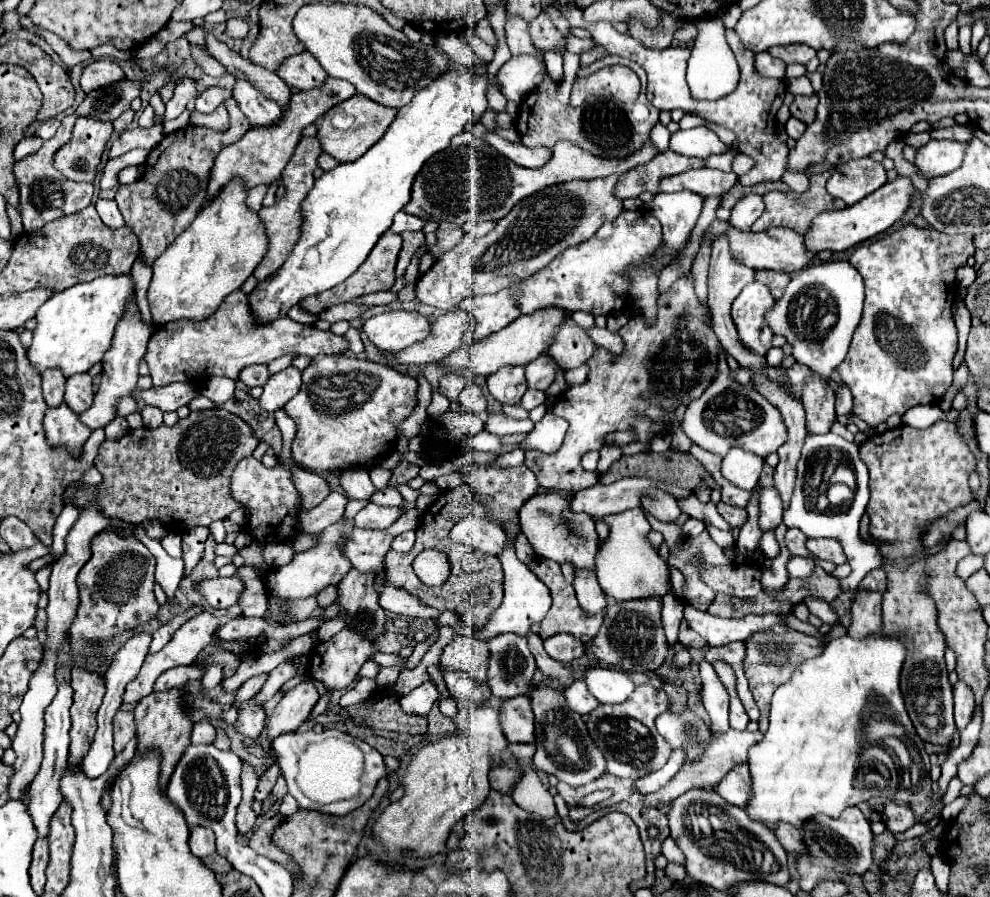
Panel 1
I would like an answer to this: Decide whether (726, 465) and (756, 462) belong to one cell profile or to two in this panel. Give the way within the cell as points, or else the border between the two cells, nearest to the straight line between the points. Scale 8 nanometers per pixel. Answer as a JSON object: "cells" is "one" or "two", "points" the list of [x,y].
{"cells":"one","points":[[741,462]]}

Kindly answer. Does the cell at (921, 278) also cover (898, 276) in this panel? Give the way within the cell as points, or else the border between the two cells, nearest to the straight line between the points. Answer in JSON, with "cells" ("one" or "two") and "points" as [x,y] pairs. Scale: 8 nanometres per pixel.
{"cells":"one","points":[[904,279]]}

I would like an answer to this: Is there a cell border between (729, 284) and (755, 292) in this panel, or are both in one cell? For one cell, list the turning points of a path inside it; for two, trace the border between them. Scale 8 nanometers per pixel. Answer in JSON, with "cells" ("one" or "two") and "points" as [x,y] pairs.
{"cells":"two","points":[[755,280],[741,290],[731,308],[731,318],[735,323],[735,328],[737,328],[739,340],[744,346]]}

